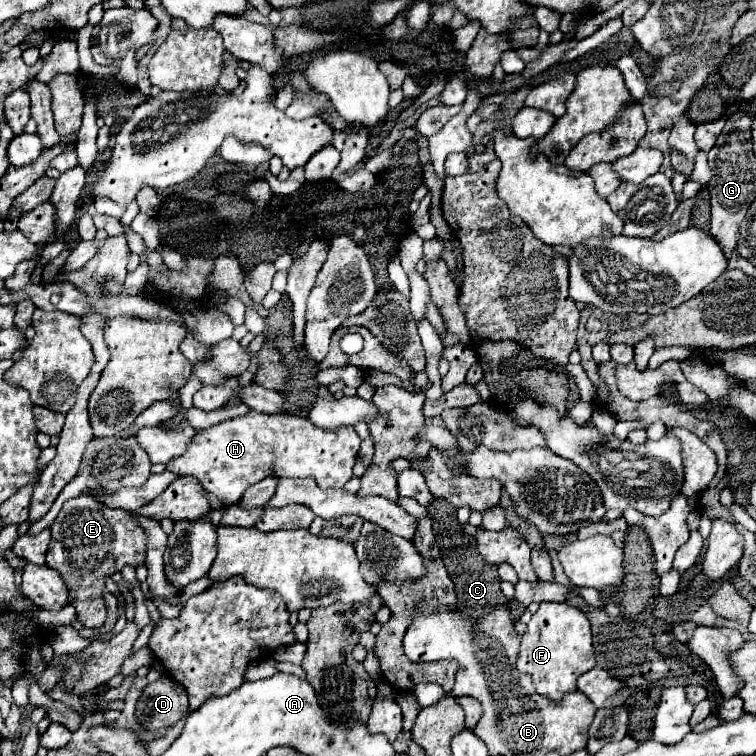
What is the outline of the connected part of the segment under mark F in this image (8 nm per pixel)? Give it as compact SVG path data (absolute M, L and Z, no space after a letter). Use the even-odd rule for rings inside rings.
M541 603L539 611L531 617L529 625L527 625L527 631L523 635L523 641L521 641L521 651L519 651L519 659L517 659L517 669L521 673L527 673L531 675L533 679L533 685L535 685L535 691L539 695L545 695L553 701L559 701L565 693L569 691L575 691L575 683L577 683L577 677L583 675L585 671L593 669L595 667L595 653L593 653L593 643L591 643L591 625L589 625L589 619L587 615L569 605L569 603Z

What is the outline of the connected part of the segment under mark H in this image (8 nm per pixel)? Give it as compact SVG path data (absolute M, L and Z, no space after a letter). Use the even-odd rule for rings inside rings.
M251 411L249 415L235 417L199 431L187 445L187 451L167 463L167 471L173 471L175 475L193 475L209 493L217 495L221 503L235 505L249 485L273 475L275 477L313 477L321 489L329 489L329 487L339 489L353 477L353 465L357 459L359 443L361 439L353 427L343 427L343 431L323 431L315 427L307 417L297 417L287 413L263 415L263 413Z

